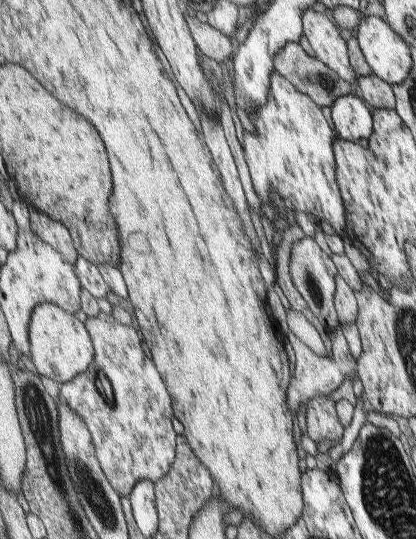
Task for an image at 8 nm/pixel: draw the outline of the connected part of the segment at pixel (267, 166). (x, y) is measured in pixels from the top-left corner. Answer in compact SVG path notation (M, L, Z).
M273 71L264 103L246 116L255 134L243 130L242 152L261 206L269 205L269 189L273 189L281 199L290 201L294 211L311 214L317 224L323 219L338 236L345 236L345 209L336 181L333 133L317 104Z

